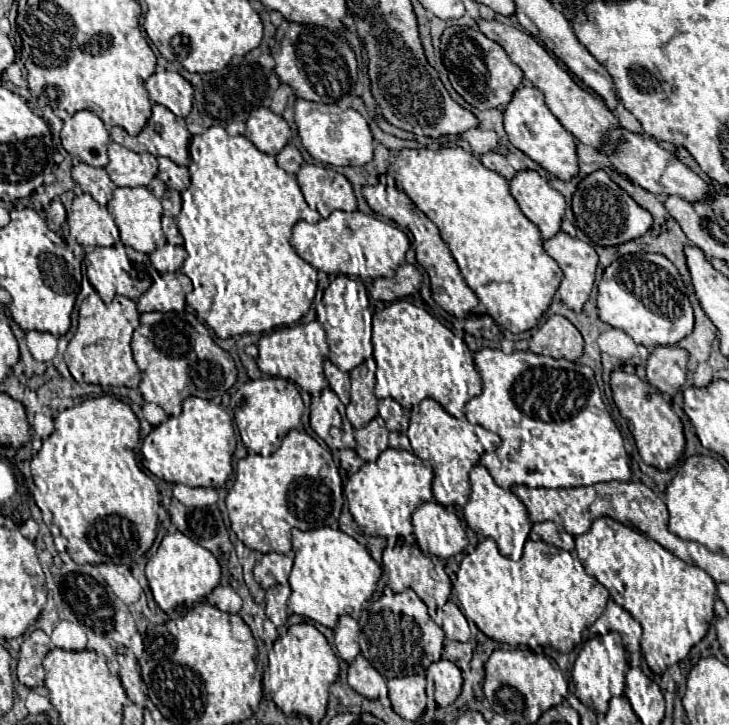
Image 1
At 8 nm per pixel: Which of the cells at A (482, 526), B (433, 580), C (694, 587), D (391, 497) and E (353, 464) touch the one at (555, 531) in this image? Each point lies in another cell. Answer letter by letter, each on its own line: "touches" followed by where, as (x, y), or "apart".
A: touches (530, 530)
B: apart
C: touches (574, 545)
D: apart
E: apart

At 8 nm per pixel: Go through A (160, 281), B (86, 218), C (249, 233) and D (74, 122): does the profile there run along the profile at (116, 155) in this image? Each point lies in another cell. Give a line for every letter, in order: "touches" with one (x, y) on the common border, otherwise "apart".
A: apart
B: apart
C: apart
D: touches (107, 153)

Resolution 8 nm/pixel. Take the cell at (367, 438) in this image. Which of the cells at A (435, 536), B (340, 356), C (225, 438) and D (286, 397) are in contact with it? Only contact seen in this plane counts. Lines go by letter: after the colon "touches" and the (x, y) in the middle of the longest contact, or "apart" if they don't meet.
A: apart
B: apart
C: apart
D: apart

